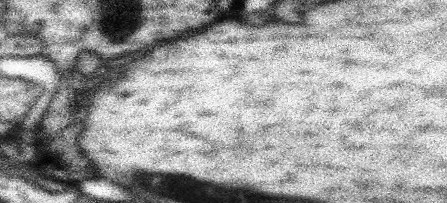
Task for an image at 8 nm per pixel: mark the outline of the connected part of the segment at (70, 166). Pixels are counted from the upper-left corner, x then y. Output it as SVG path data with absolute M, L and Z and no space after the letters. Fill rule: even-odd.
M81 118L76 119L69 127L58 131L50 140L46 139L46 133L43 130L40 131L40 128L39 123L32 129L32 133L34 133L33 151L29 153L22 152L28 156L33 169L45 178L54 179L66 185L96 177L93 165L88 162L85 154L80 152L78 139L80 138L80 131L84 130L84 123Z

